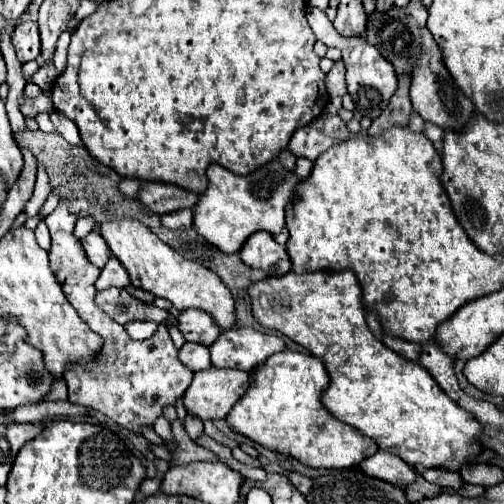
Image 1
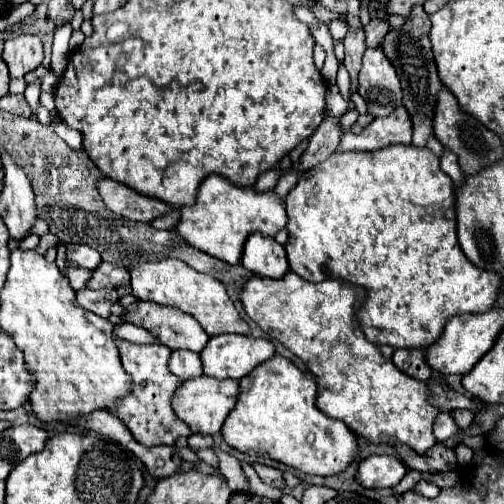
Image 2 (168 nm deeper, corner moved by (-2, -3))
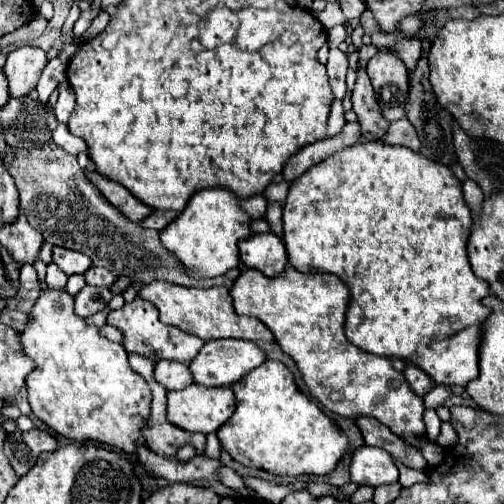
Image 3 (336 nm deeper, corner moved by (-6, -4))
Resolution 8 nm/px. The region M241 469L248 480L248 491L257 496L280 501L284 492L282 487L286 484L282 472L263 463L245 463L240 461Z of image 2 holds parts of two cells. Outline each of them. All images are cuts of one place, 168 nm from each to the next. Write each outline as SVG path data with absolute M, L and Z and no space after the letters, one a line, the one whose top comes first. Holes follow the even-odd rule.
M240 461L240 465L248 480L248 491L250 493L270 498L271 500L280 501L282 499L281 497L284 496L284 492L282 492L279 488L265 484L265 482L259 478L258 474L255 473L255 469L250 463Z
M252 463L251 465L255 469L255 473L258 474L265 484L279 489L282 489L286 484L280 470L263 463Z

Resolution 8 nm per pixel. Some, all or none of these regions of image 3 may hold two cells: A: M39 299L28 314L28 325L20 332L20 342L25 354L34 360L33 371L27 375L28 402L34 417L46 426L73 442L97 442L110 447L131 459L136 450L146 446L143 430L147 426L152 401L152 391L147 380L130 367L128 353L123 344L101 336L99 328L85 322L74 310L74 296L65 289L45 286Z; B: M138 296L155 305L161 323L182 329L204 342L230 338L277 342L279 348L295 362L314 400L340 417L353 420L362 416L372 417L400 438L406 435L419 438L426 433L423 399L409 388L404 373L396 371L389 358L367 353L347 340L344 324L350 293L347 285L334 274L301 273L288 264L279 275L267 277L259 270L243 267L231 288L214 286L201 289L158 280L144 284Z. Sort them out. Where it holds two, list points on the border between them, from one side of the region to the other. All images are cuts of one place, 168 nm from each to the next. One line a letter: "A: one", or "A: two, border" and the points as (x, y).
A: one
B: two, border (230, 288), (232, 308), (239, 315), (258, 318), (270, 330), (275, 341)

